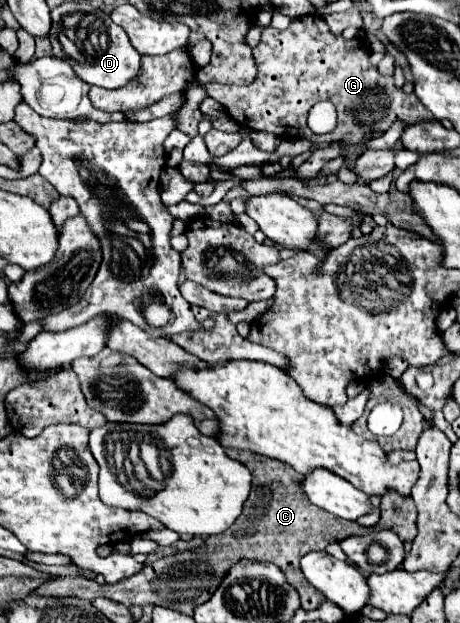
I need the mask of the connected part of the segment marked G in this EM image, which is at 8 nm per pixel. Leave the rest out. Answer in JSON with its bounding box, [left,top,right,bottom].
[205,16,433,146]

